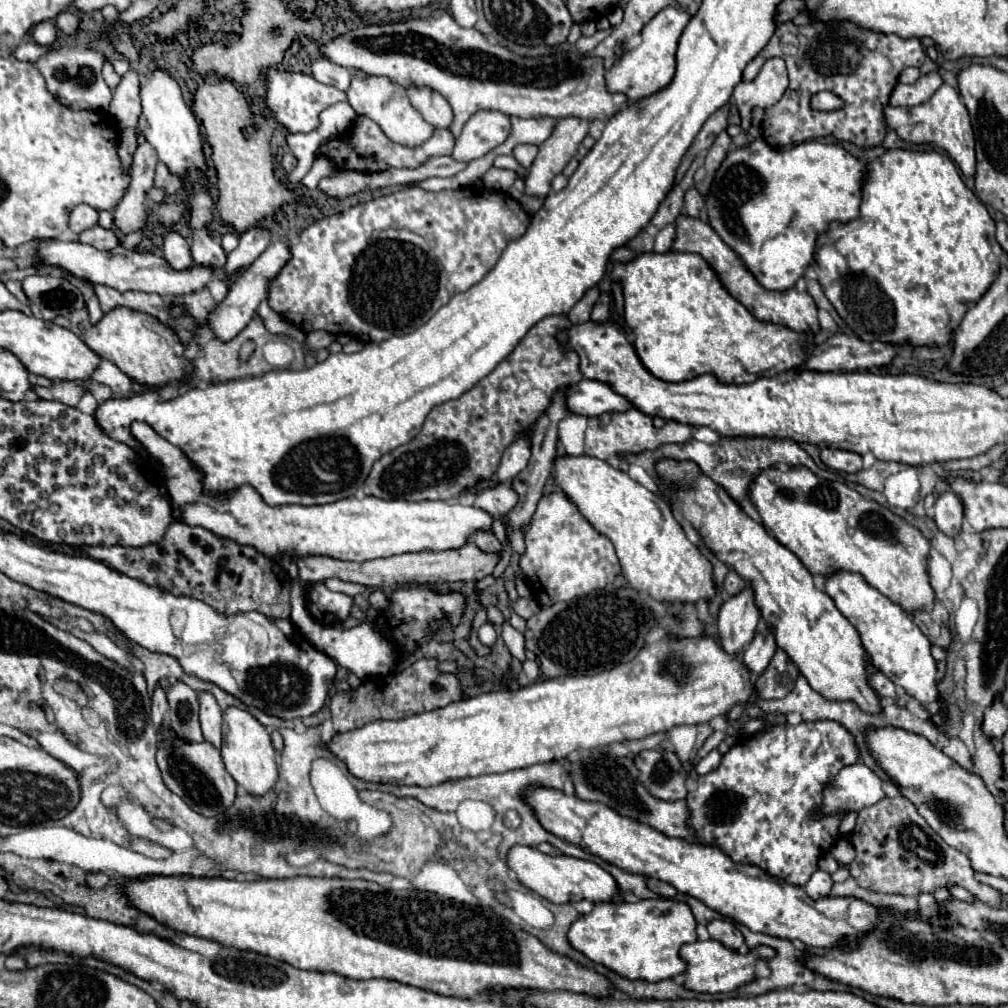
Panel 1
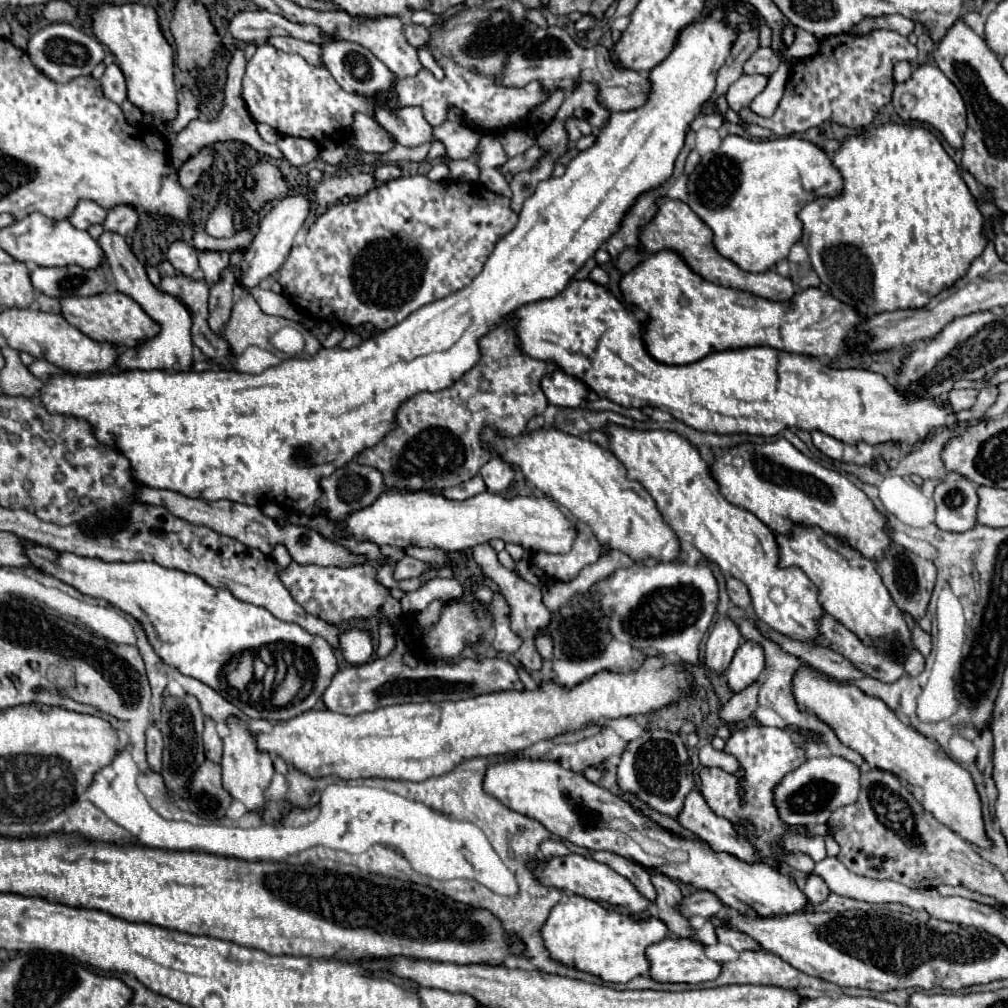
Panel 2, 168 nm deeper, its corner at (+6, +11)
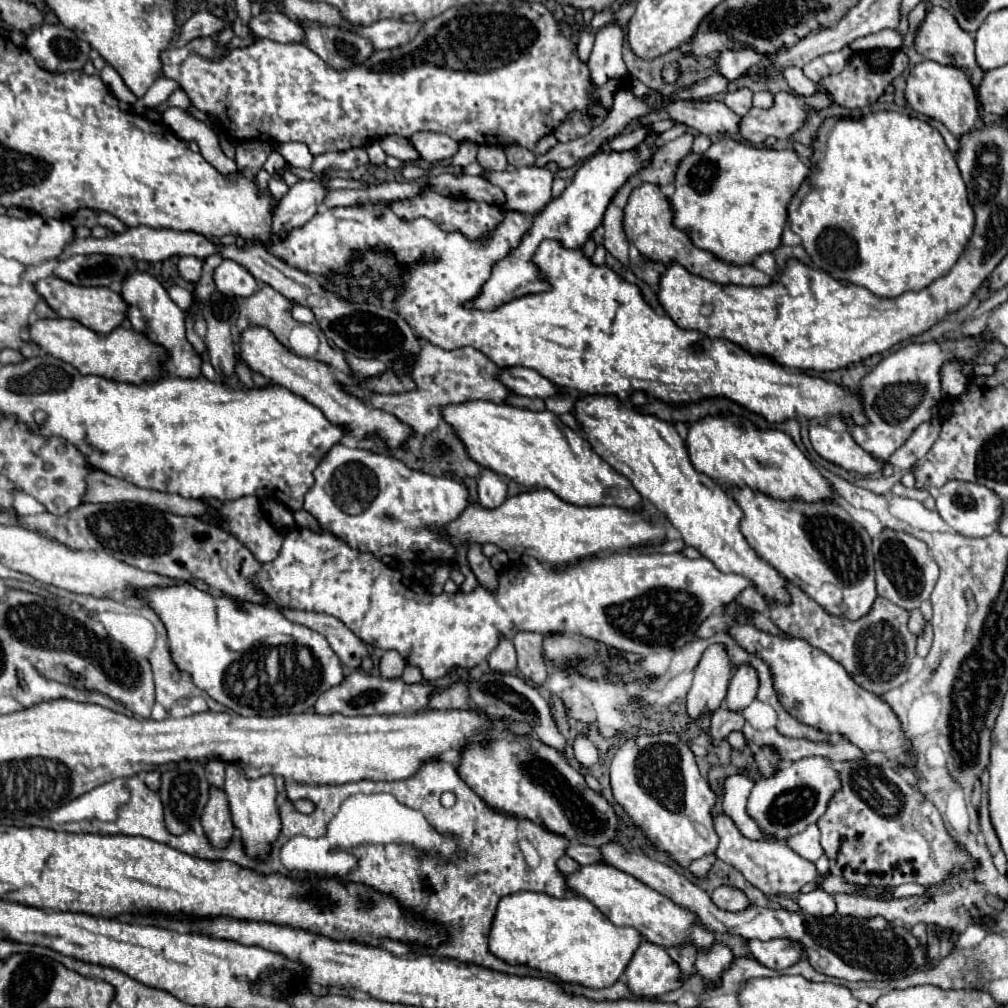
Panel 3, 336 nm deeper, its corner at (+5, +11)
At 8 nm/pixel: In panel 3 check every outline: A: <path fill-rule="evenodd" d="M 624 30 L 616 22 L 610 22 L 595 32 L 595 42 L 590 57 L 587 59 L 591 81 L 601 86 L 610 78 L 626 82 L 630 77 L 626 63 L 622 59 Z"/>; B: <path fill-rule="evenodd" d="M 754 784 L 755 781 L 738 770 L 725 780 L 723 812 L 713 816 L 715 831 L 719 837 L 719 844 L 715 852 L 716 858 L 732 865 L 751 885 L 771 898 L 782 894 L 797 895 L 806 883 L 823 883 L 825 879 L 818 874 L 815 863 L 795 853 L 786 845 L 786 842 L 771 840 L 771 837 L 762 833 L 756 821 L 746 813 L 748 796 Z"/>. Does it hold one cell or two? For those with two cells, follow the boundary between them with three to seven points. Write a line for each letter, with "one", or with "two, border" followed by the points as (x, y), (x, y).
A: one
B: two, border (723, 811), (745, 836), (750, 839), (770, 840)

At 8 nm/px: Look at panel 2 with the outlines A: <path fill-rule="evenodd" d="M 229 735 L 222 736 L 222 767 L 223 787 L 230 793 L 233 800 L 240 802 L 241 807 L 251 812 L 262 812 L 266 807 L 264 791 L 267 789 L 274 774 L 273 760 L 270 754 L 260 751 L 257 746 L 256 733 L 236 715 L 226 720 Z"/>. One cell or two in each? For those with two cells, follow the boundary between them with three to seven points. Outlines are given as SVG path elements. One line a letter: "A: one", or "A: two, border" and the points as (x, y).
A: one

